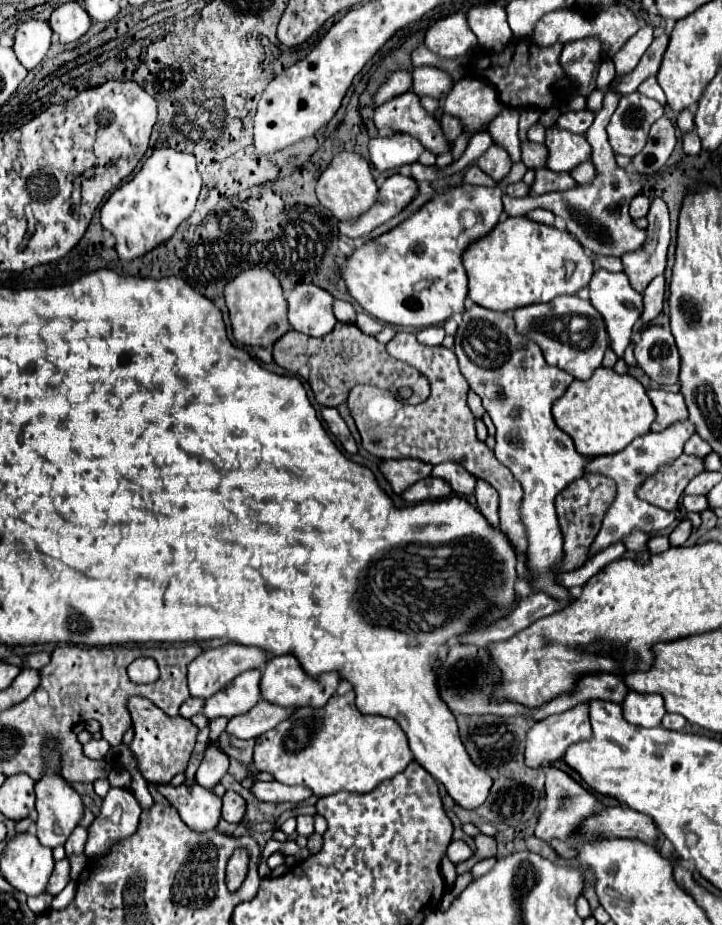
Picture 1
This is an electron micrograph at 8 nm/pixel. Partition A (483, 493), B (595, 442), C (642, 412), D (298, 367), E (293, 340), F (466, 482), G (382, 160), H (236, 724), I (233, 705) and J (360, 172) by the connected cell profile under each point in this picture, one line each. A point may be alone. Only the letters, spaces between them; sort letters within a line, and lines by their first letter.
A
B C
D E
F
G
H
I
J

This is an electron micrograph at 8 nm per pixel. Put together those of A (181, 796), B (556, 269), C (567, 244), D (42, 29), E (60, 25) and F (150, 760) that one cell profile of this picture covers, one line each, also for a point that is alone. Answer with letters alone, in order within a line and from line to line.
A
B C
D
E
F

